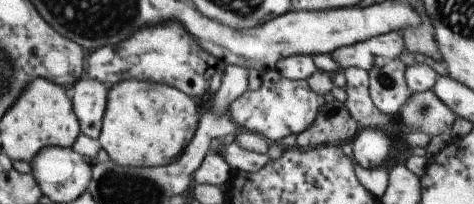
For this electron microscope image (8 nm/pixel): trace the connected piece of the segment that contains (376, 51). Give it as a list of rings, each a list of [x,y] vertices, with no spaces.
[[[392,30],[381,36],[335,49],[330,55],[339,69],[354,66],[367,72],[378,61],[398,58],[404,49],[401,31]]]

